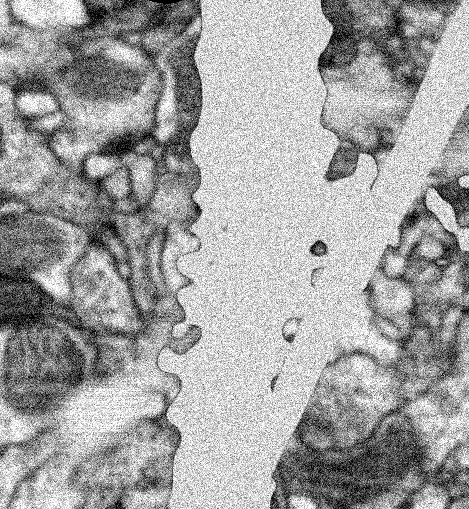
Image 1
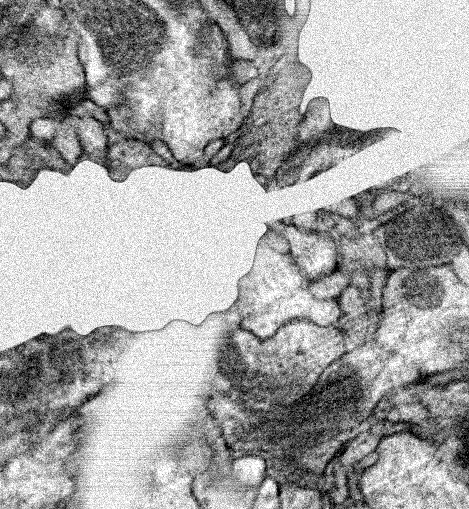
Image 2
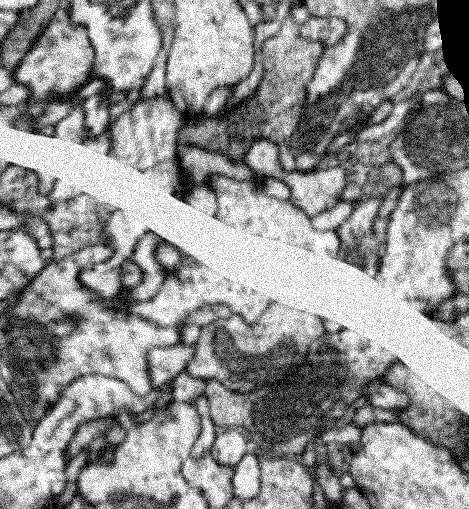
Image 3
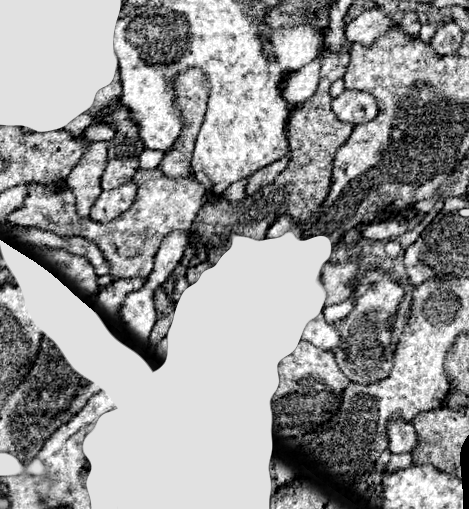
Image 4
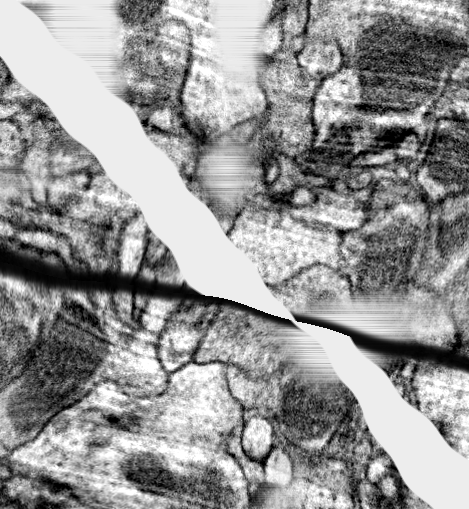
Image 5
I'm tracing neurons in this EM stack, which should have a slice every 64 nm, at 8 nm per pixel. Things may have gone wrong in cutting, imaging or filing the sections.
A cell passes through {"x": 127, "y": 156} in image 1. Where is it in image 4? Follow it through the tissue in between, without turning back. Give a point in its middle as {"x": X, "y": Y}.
{"x": 125, "y": 150}

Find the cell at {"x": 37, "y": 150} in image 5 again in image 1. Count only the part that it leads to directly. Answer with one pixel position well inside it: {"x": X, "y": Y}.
{"x": 117, "y": 186}

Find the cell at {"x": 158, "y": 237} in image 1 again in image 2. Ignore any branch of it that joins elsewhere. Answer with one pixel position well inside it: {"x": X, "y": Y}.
{"x": 121, "y": 343}

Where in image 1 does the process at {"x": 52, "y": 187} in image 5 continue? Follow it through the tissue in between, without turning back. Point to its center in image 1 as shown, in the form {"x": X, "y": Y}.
{"x": 127, "y": 205}

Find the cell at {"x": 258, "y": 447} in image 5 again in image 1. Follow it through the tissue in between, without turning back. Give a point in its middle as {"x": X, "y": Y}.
{"x": 304, "y": 508}

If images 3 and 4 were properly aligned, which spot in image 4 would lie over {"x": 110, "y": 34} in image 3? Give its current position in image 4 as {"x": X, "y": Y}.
{"x": 141, "y": 86}

